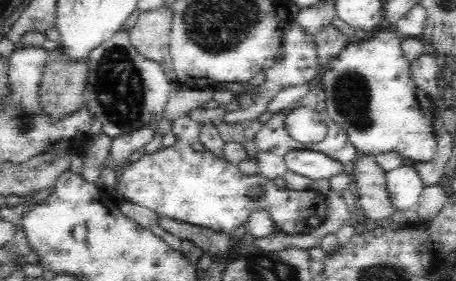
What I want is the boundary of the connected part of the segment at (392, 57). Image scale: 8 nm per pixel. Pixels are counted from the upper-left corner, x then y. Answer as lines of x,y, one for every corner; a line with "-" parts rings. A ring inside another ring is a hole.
385,26
377,28
372,38
366,41
353,40
325,64
326,71
320,76
318,83
325,93
327,117
348,134
359,154
376,156
383,152
395,151
403,158
416,162
425,162
434,157
437,139
432,127
435,118
433,101
416,87
412,80
410,63
402,53
402,35

